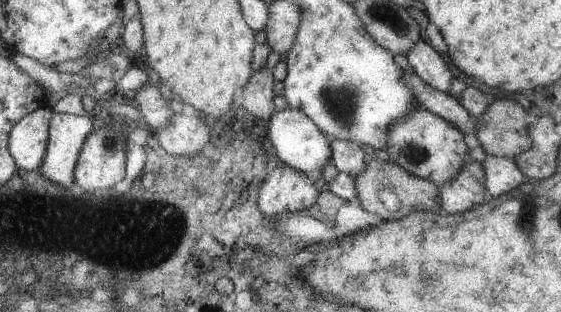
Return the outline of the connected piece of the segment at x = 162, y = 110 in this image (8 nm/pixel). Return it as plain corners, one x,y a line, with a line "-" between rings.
149,83
133,94
131,102
141,112
150,129
154,131
165,127
174,115
168,107
169,101
164,99
159,87
152,87

